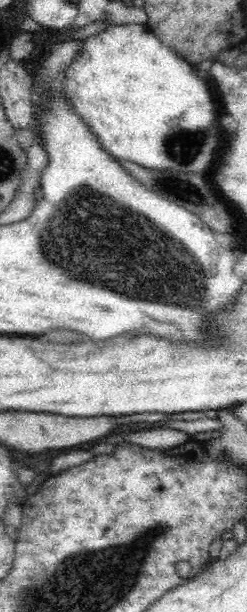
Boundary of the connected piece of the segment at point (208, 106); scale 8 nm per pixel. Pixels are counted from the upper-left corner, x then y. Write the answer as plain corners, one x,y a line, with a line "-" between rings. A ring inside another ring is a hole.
145,24
108,28
102,34
84,40
84,48
80,48
74,60
67,65
62,93
74,109
74,114
86,123
100,147
113,158
130,160
130,164
142,164
144,168
171,170
178,174
196,172
206,176
222,142
224,129
218,124
221,109
210,96
208,86
194,76
192,66
178,58
172,50
166,48
166,44
162,44

